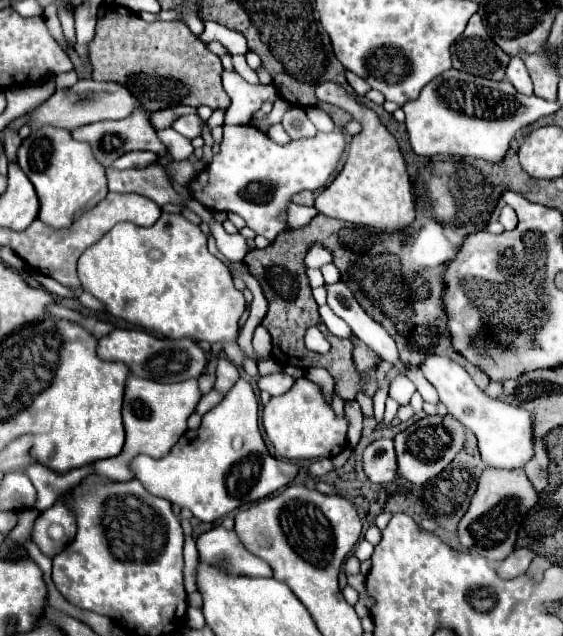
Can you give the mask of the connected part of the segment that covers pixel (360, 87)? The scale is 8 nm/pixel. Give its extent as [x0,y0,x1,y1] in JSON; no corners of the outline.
[346,71,370,95]

